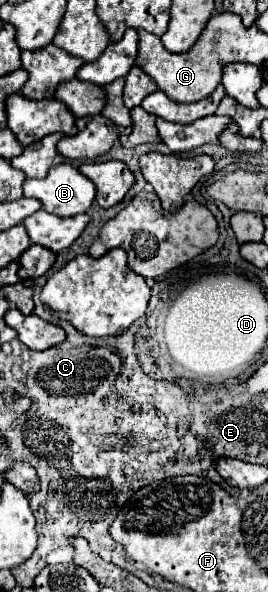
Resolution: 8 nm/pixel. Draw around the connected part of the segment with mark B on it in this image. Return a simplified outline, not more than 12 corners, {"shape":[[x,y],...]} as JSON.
{"shape":[[70,163],[26,179],[24,195],[52,215],[86,213],[94,183]]}

